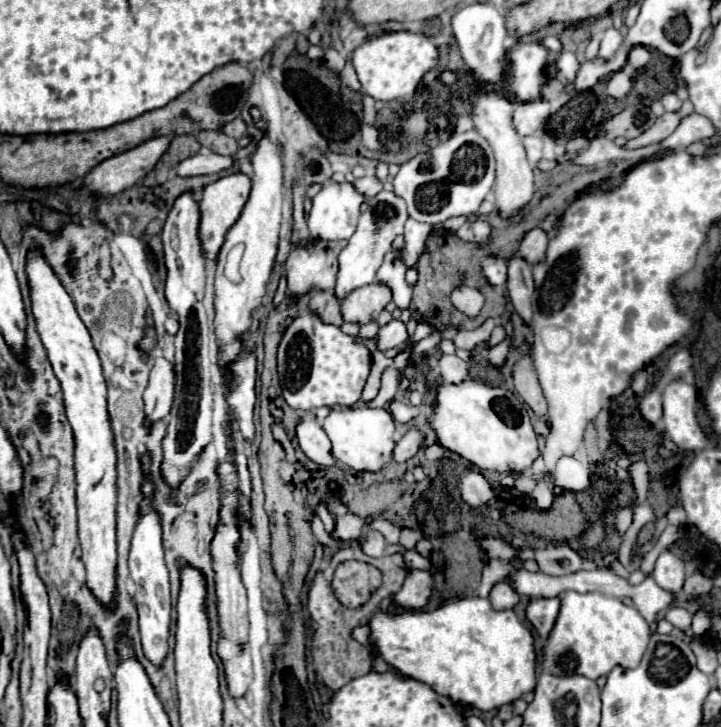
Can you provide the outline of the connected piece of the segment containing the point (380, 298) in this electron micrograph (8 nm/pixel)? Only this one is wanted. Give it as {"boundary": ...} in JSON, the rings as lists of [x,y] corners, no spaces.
{"boundary":[[[375,282],[369,286],[361,286],[353,290],[349,296],[345,296],[341,312],[347,322],[367,324],[371,320],[377,320],[377,316],[385,310],[385,306],[391,300],[393,300],[391,288],[383,282]]]}

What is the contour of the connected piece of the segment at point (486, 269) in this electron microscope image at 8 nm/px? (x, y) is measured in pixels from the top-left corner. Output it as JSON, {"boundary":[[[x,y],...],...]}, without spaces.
{"boundary":[[[487,256],[481,262],[481,270],[483,270],[483,276],[487,278],[487,282],[493,288],[501,288],[507,282],[507,264],[505,264],[505,258]]]}

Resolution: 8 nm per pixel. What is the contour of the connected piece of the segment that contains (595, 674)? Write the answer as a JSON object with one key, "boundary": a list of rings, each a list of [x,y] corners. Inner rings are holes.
{"boundary":[[[565,592],[561,596],[561,610],[555,620],[555,626],[547,638],[547,644],[543,646],[543,656],[541,656],[541,666],[553,676],[585,676],[591,680],[597,680],[599,676],[607,676],[615,666],[625,666],[625,668],[635,668],[641,662],[641,656],[647,648],[651,630],[645,618],[633,608],[623,604],[619,598],[605,596],[601,592]]]}

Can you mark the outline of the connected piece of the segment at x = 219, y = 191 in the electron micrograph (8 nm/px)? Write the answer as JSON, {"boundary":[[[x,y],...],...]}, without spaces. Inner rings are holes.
{"boundary":[[[231,174],[225,176],[209,186],[205,186],[201,198],[199,198],[199,212],[201,212],[201,222],[199,222],[199,240],[201,240],[201,250],[203,256],[211,262],[217,262],[219,250],[225,242],[227,232],[231,230],[231,226],[239,220],[247,200],[249,200],[249,192],[251,192],[251,180],[245,174]]]}

